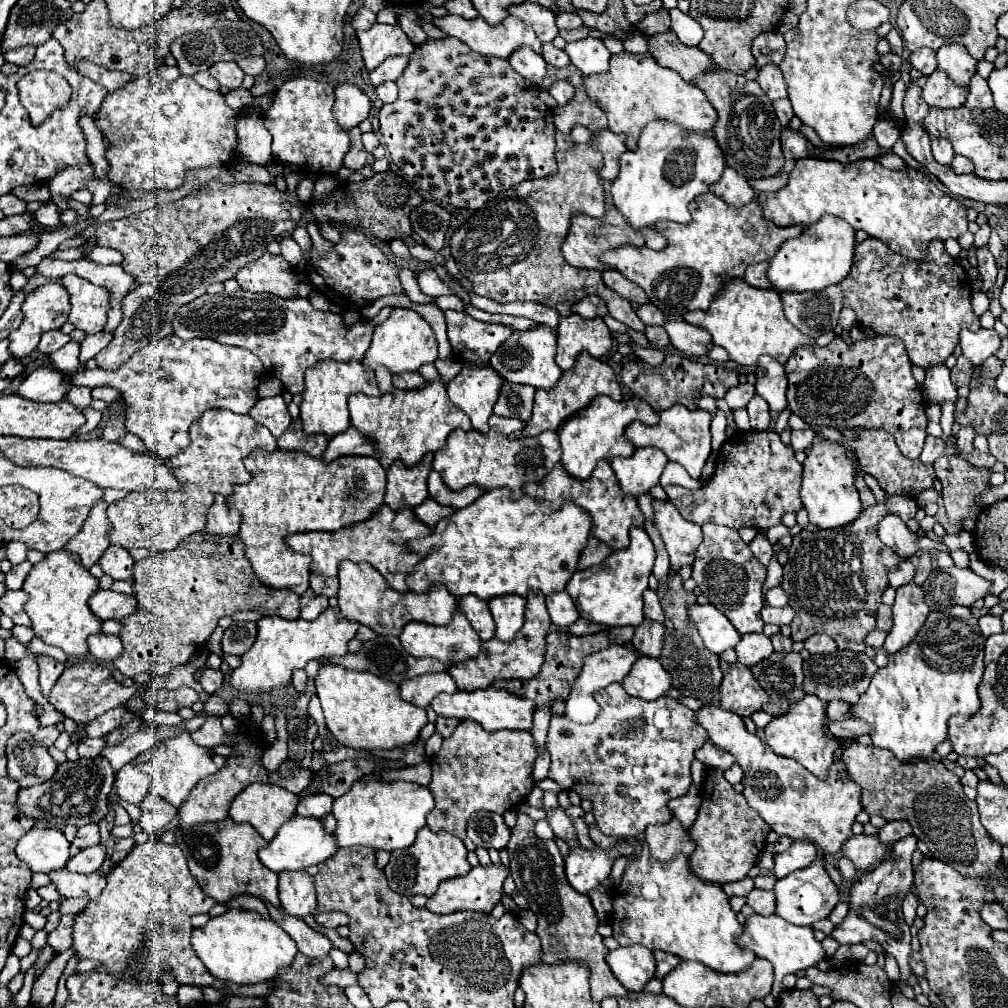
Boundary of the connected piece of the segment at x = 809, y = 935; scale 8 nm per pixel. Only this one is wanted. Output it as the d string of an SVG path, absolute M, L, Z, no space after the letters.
M751 915L751 917L747 917L743 933L741 933L739 939L741 939L741 945L745 949L749 949L757 957L767 959L767 961L773 963L775 981L777 981L777 987L773 987L773 995L781 995L783 993L781 979L787 973L797 973L797 971L809 969L809 967L817 965L821 959L825 959L825 951L823 951L821 943L813 937L813 929L811 927L797 927L793 923L787 923L785 919L779 919L777 915L771 915L771 917Z

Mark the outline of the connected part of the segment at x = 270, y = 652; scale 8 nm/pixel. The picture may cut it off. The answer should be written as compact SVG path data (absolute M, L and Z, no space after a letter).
M327 607L315 621L285 621L281 617L261 617L257 621L257 641L247 653L241 655L241 665L231 673L231 685L249 695L271 691L277 685L289 685L293 669L303 669L307 661L319 659L323 655L345 655L347 643L355 637L357 629L359 623L345 619L333 607Z

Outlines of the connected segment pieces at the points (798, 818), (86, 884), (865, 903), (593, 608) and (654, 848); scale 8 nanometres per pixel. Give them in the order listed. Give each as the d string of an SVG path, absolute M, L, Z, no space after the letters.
M703 705L697 713L697 723L707 731L709 741L725 751L731 751L741 765L745 777L745 799L765 819L771 829L791 839L807 839L819 845L825 853L839 853L843 843L851 837L851 825L855 823L861 807L861 787L849 777L841 777L839 767L845 767L843 759L835 759L829 777L819 779L793 759L775 755L757 735L747 733L743 719L721 707Z
M61 867L59 871L51 871L49 877L61 897L95 899L105 889L105 873L101 873L101 871L83 875L83 873L71 873L71 871L67 871L67 867Z
M915 835L899 839L899 843L893 845L893 855L887 861L881 861L877 867L861 873L849 891L849 907L851 911L847 913L847 919L837 925L831 933L835 941L841 945L855 945L863 943L865 939L877 941L885 953L893 955L899 963L901 969L901 983L907 983L907 977L911 975L909 967L909 953L911 953L911 933L909 925L903 921L901 913L901 903L903 895L911 891L913 887L913 865L911 865L911 853L917 849L917 839Z
M631 527L631 543L625 549L613 551L603 565L595 565L577 571L567 583L567 593L577 605L583 619L591 623L603 623L607 627L637 627L643 621L643 591L647 589L647 579L653 569L655 549L643 527Z
M673 817L665 825L651 825L645 829L645 841L651 849L651 855L657 861L669 861L677 853L691 855L695 851L695 843L689 833L681 827L681 823Z

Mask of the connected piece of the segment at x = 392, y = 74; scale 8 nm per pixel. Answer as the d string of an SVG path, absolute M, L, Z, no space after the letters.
M391 57L391 59L385 59L375 71L369 73L373 85L385 83L385 81L397 81L397 77L407 67L407 63L409 63L407 57Z

